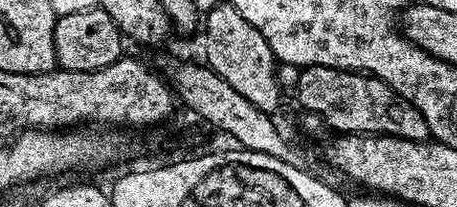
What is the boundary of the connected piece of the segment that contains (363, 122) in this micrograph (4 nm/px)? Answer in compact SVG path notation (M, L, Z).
M311 66L300 69L297 75L297 100L305 112L313 112L323 121L324 127L334 128L337 134L372 134L375 136L398 136L404 140L425 142L430 139L427 118L407 98L403 98L387 82L364 72L348 72L331 66Z

